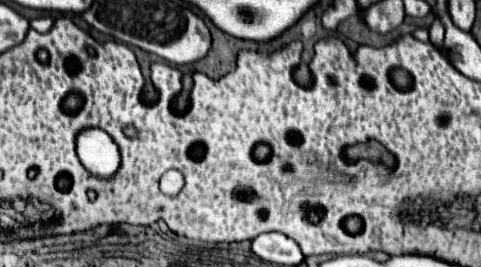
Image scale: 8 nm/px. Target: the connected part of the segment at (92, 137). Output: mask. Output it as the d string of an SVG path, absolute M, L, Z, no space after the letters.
M102 129L82 131L76 137L76 145L78 145L78 157L90 173L108 179L120 167L120 151L112 141L112 137Z

